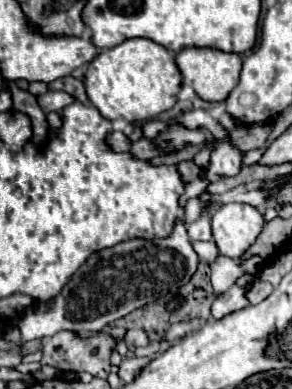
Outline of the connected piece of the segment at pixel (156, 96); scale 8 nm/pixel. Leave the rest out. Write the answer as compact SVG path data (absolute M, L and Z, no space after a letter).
M128 39L108 51L102 51L86 67L84 85L90 103L108 121L124 119L130 123L152 121L162 111L176 103L182 75L174 63L174 57L158 43L150 39Z

